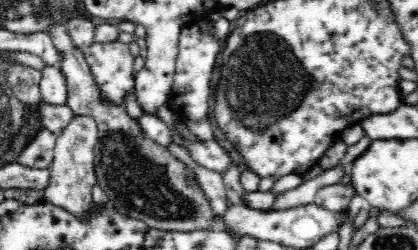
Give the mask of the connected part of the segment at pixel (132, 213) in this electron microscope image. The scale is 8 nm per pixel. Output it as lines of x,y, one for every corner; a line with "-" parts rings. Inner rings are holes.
53,24
49,35
63,56
61,71
67,82
67,105
75,116
88,116
96,121
95,175
109,202
121,214
143,221
157,230
188,233
222,229
194,171
176,159
168,146
146,138
137,118
128,115
126,106
110,102
103,96
82,49
72,45
65,27

